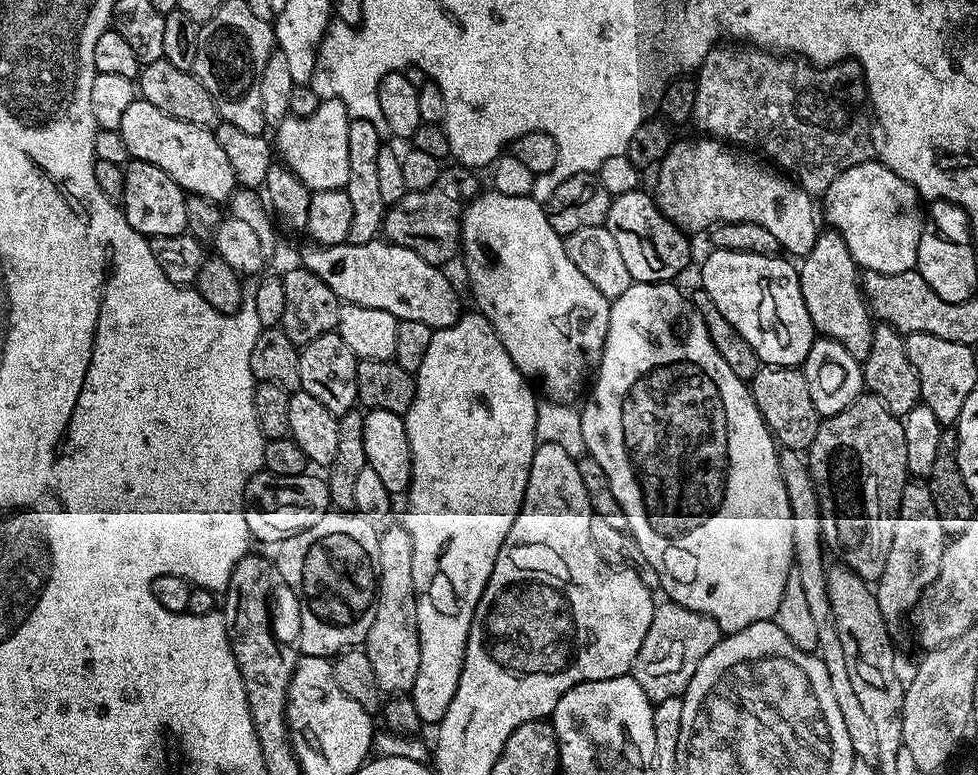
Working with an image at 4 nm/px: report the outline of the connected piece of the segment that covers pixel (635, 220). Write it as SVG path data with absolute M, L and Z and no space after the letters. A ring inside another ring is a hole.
M637 190L630 194L618 194L612 197L612 205L606 214L603 225L610 230L610 235L618 245L618 250L626 262L626 270L630 270L633 281L638 284L662 284L675 281L676 275L688 264L692 256L692 248L688 245L689 237L677 224L671 224L657 206L651 191Z

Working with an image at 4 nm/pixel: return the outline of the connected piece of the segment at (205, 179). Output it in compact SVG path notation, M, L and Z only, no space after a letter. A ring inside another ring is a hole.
M138 98L130 102L126 115L122 118L122 126L118 129L122 134L122 142L126 142L126 150L133 160L150 162L150 166L158 166L185 193L201 196L213 202L228 202L238 185L234 178L234 170L222 146L218 146L215 131L210 128L199 128L194 122L182 122Z

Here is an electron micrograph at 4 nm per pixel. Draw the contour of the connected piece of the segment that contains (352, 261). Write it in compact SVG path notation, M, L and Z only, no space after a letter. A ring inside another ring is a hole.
M383 238L361 244L345 242L329 248L308 246L302 264L317 275L344 304L374 306L374 310L386 310L399 321L426 322L426 326L434 330L454 326L462 315L460 296L437 265L426 262L414 254L414 250L389 244Z

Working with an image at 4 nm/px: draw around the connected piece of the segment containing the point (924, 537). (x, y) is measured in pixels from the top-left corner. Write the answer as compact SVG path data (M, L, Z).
M910 482L904 487L898 518L894 522L894 542L890 542L886 570L882 570L882 578L874 588L878 610L882 610L889 625L896 626L908 611L911 613L924 599L926 590L938 578L945 543L942 518L938 518L938 510L934 510L927 483Z

